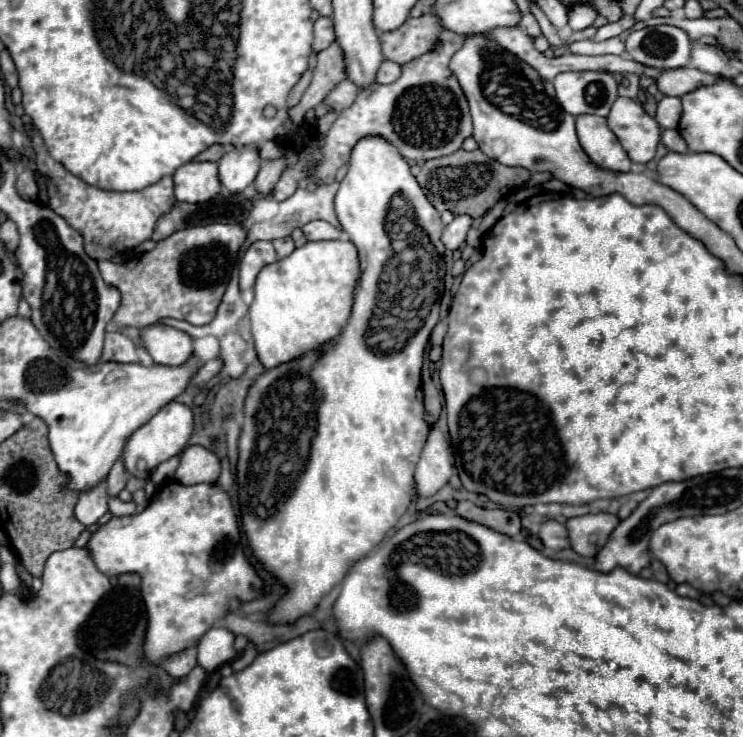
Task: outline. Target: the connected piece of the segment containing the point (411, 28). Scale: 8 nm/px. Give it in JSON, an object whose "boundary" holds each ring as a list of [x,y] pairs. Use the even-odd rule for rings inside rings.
{"boundary":[[[429,13],[419,19],[409,17],[399,29],[381,33],[379,39],[383,45],[383,57],[397,65],[405,65],[431,51],[437,43],[439,31],[439,21],[435,21]]]}

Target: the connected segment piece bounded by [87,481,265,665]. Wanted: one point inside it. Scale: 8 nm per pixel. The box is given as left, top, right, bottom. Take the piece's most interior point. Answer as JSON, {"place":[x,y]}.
{"place":[185,545]}

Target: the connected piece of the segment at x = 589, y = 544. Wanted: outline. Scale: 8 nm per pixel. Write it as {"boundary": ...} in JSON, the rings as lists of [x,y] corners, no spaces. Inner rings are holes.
{"boundary":[[[609,513],[567,519],[565,527],[569,531],[571,549],[579,555],[595,557],[597,551],[605,545],[607,537],[611,535],[611,529],[615,529],[617,523],[619,523],[619,519]]]}

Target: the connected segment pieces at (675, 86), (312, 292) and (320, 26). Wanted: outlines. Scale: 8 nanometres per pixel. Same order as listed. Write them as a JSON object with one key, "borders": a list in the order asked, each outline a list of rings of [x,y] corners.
{"borders":[[[[681,67],[681,69],[661,71],[657,77],[657,89],[663,95],[681,97],[683,93],[689,93],[703,85],[711,85],[715,81],[717,81],[717,75],[709,75],[709,73],[703,73],[693,67]]],[[[351,241],[305,243],[303,247],[295,249],[289,257],[263,267],[261,273],[257,275],[255,299],[249,307],[255,349],[257,349],[257,355],[259,355],[259,361],[263,363],[263,367],[273,369],[281,363],[301,359],[303,355],[313,353],[317,349],[327,349],[331,345],[331,341],[335,337],[339,337],[341,331],[349,323],[359,275],[361,275],[359,253]]],[[[319,17],[315,21],[315,41],[313,41],[313,49],[315,51],[323,51],[327,49],[327,45],[331,45],[335,41],[335,29],[333,29],[333,19],[331,17]]]]}

